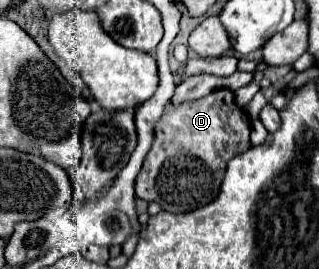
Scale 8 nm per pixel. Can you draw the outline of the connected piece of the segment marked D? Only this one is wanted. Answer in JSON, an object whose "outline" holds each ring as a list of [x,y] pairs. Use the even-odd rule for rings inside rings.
{"outline":[[[215,90],[209,96],[173,108],[167,104],[165,114],[157,122],[153,150],[137,176],[135,194],[147,202],[161,204],[163,210],[173,214],[207,206],[221,190],[227,162],[249,148],[249,118],[237,106],[233,90]]]}

